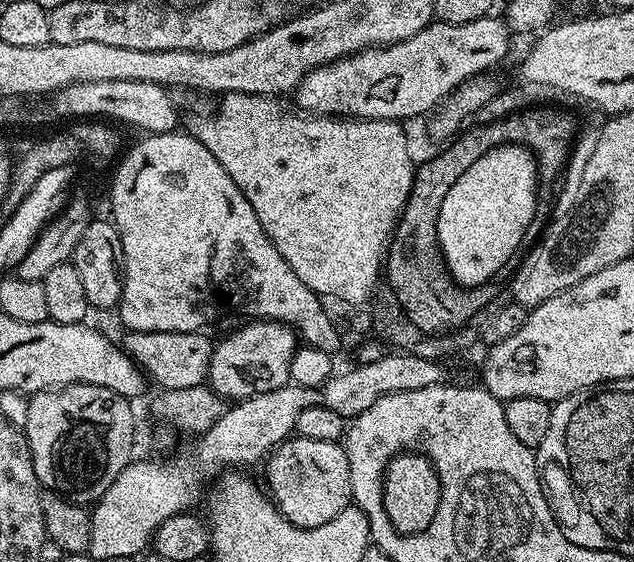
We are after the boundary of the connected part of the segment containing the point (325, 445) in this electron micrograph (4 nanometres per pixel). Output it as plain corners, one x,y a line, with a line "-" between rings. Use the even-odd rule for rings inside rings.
302,436
278,444
264,461
268,495
285,519
296,528
314,528
338,519
351,504
351,478
344,447
337,442
315,442

